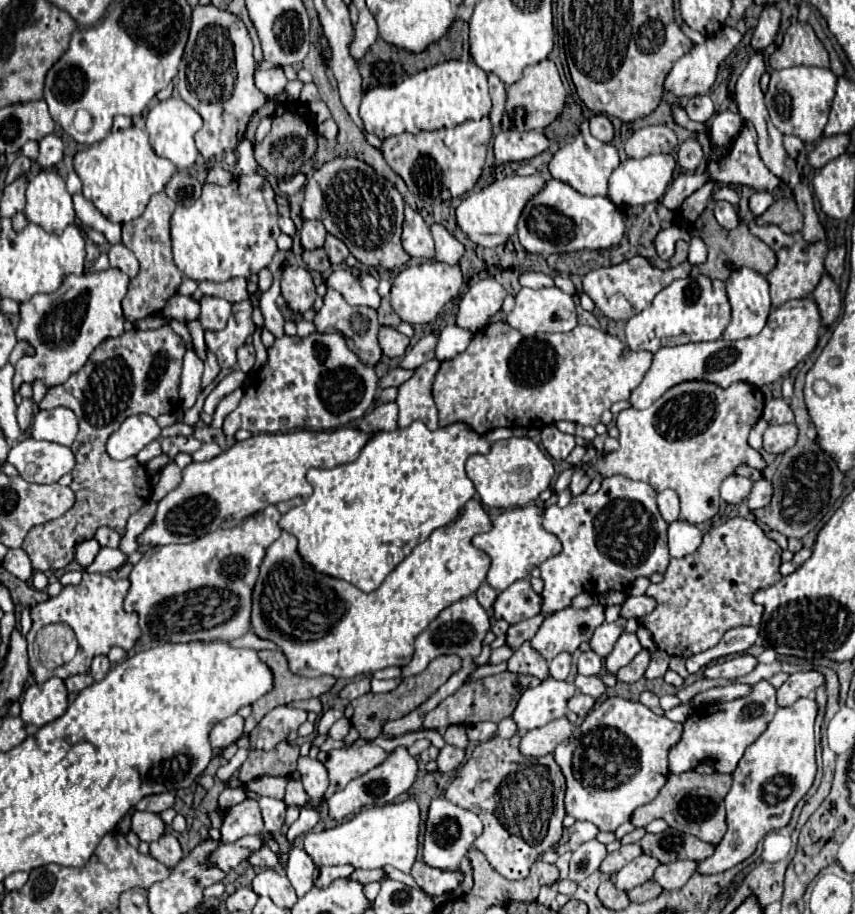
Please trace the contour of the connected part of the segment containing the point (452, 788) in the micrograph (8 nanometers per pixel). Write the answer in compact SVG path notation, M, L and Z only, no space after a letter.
M519 735L511 739L493 737L479 743L445 791L447 801L477 813L483 821L483 833L473 845L487 857L489 865L507 879L527 877L533 861L557 845L565 817L565 777L553 755L525 757L517 747Z

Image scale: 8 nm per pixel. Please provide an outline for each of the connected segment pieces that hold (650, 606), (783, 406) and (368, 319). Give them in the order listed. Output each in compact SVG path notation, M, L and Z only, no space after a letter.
M641 595L641 597L629 597L623 607L621 607L621 617L625 619L639 619L639 617L645 617L647 613L651 613L655 609L657 601L647 597L647 595Z
M771 399L765 403L763 415L761 415L769 425L783 425L783 423L793 423L793 411L787 401L783 399Z
M327 289L325 297L323 297L323 307L315 317L315 329L317 333L343 333L343 337L347 339L349 345L355 345L355 355L359 357L359 361L363 361L365 365L375 367L381 361L381 347L377 341L377 331L379 331L379 321L377 321L377 313L371 307L351 307L341 293L337 293L335 289Z

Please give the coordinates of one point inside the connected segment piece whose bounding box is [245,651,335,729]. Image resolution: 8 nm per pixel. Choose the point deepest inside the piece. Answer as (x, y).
(287, 687)

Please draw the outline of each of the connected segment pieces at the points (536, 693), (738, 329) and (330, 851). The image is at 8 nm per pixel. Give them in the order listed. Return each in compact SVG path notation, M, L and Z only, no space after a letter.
M547 677L537 687L529 687L513 713L513 721L517 723L519 731L529 731L541 727L553 719L565 717L567 701L575 695L575 685L569 681L557 681Z
M741 267L727 279L727 297L733 317L723 331L723 339L735 341L757 335L765 327L771 311L767 279L753 269Z
M411 797L401 803L387 803L383 807L365 807L353 819L333 829L307 833L303 849L317 867L353 865L355 869L379 869L383 865L393 865L403 873L409 873L417 857L419 821L419 805Z

